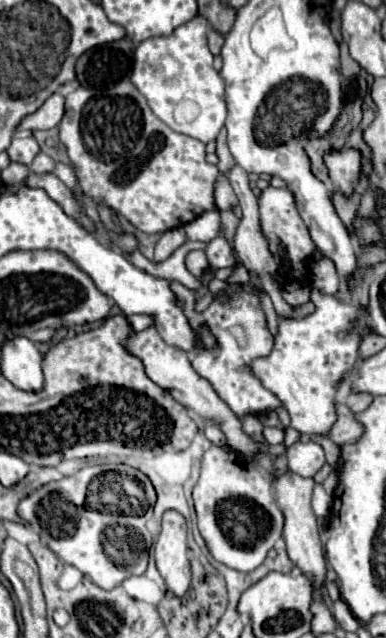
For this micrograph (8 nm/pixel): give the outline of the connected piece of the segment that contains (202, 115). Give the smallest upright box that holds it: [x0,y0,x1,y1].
[130,16,226,144]

